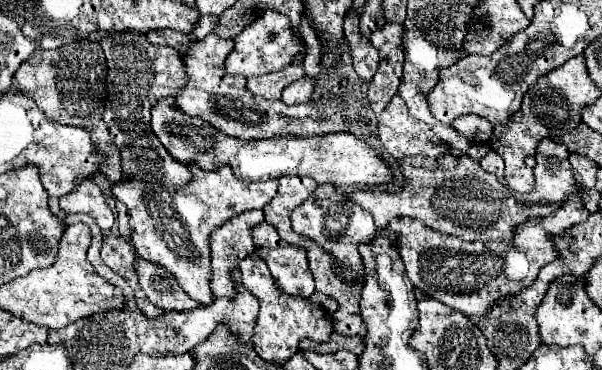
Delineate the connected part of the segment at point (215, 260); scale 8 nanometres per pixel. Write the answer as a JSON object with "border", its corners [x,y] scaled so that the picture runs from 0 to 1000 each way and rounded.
{"border":[[[435,568],[402,573],[402,584],[389,584],[389,595],[362,616],[362,627],[349,643],[355,805],[389,800],[389,757],[382,751],[382,730],[422,681],[419,622],[432,600],[439,600]]]}

